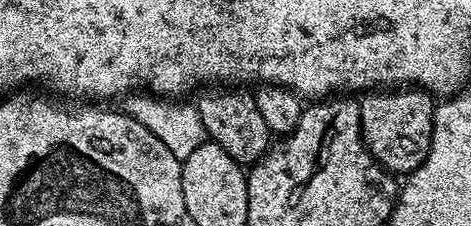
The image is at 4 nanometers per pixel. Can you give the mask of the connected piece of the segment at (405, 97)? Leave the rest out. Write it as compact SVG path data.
M381 90L360 97L361 141L386 173L412 174L429 157L433 141L433 100L424 90Z

